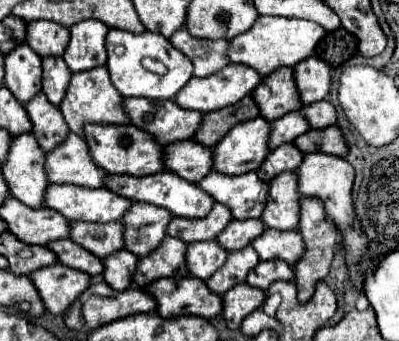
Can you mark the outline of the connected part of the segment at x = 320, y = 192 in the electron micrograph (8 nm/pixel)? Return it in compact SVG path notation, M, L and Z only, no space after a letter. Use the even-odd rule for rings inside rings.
M311 152L311 154L303 156L303 162L299 164L299 170L295 174L299 178L299 194L315 196L315 198L323 200L327 216L341 230L343 240L345 240L345 248L347 248L347 264L351 268L351 284L355 288L359 288L363 284L363 274L357 268L357 260L367 250L367 238L365 238L359 222L355 220L355 214L353 214L353 198L351 198L351 188L353 188L353 178L355 178L353 166L345 158Z

